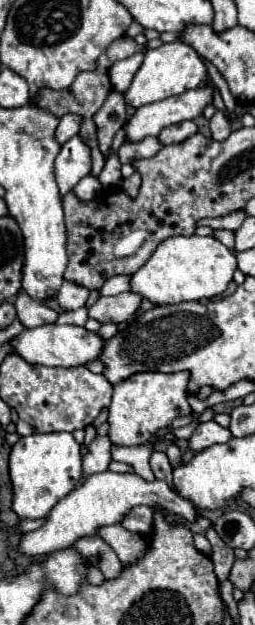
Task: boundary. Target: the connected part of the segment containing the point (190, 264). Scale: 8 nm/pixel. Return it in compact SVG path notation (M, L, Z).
M171 236L163 240L153 256L143 264L131 278L131 292L141 294L143 298L151 300L153 304L179 304L185 300L201 300L201 298L211 298L215 294L221 294L227 290L229 282L233 280L233 274L237 270L237 256L233 250L223 246L219 240L213 236Z

